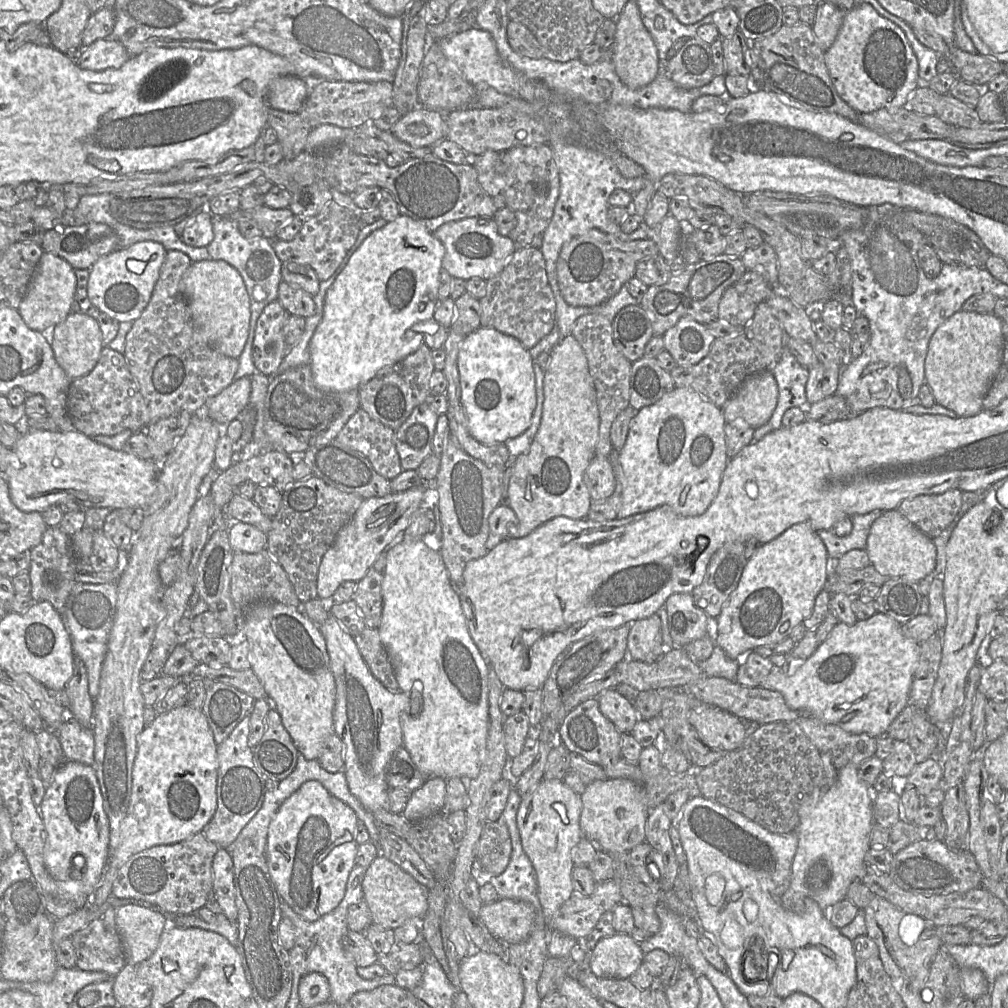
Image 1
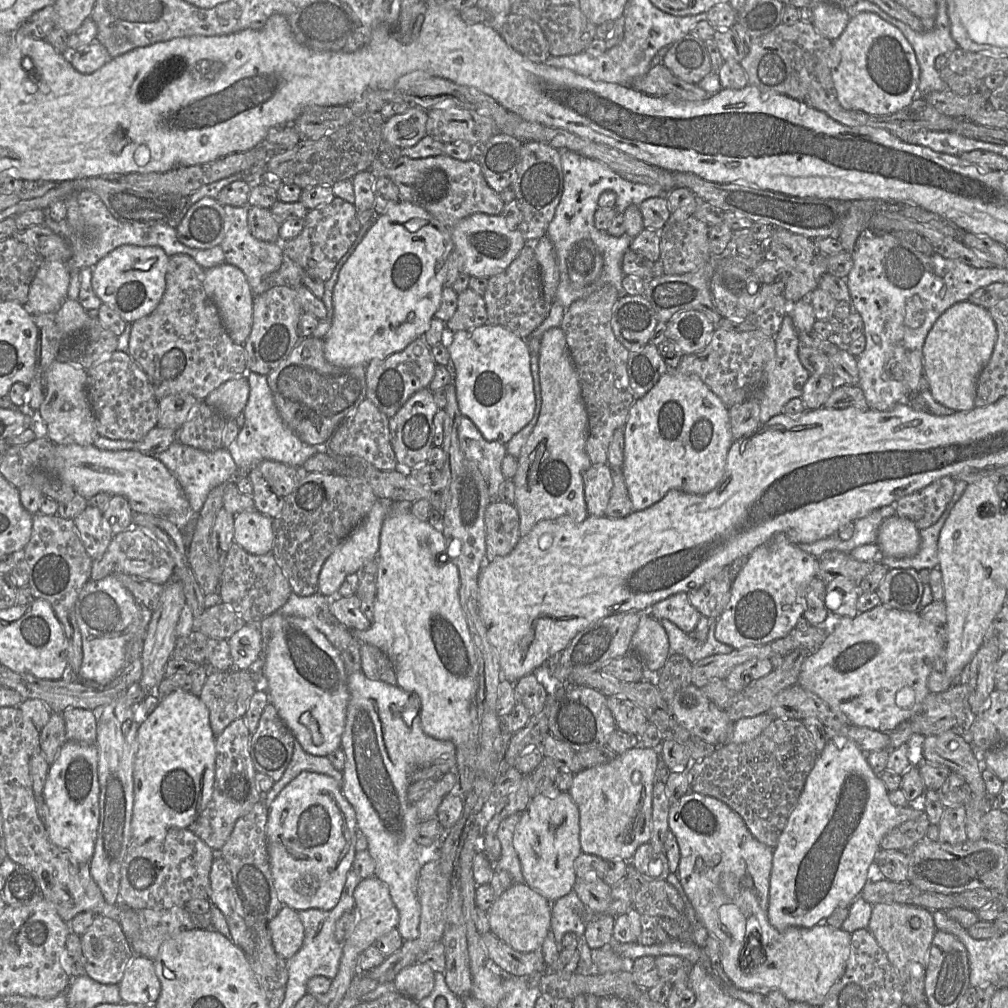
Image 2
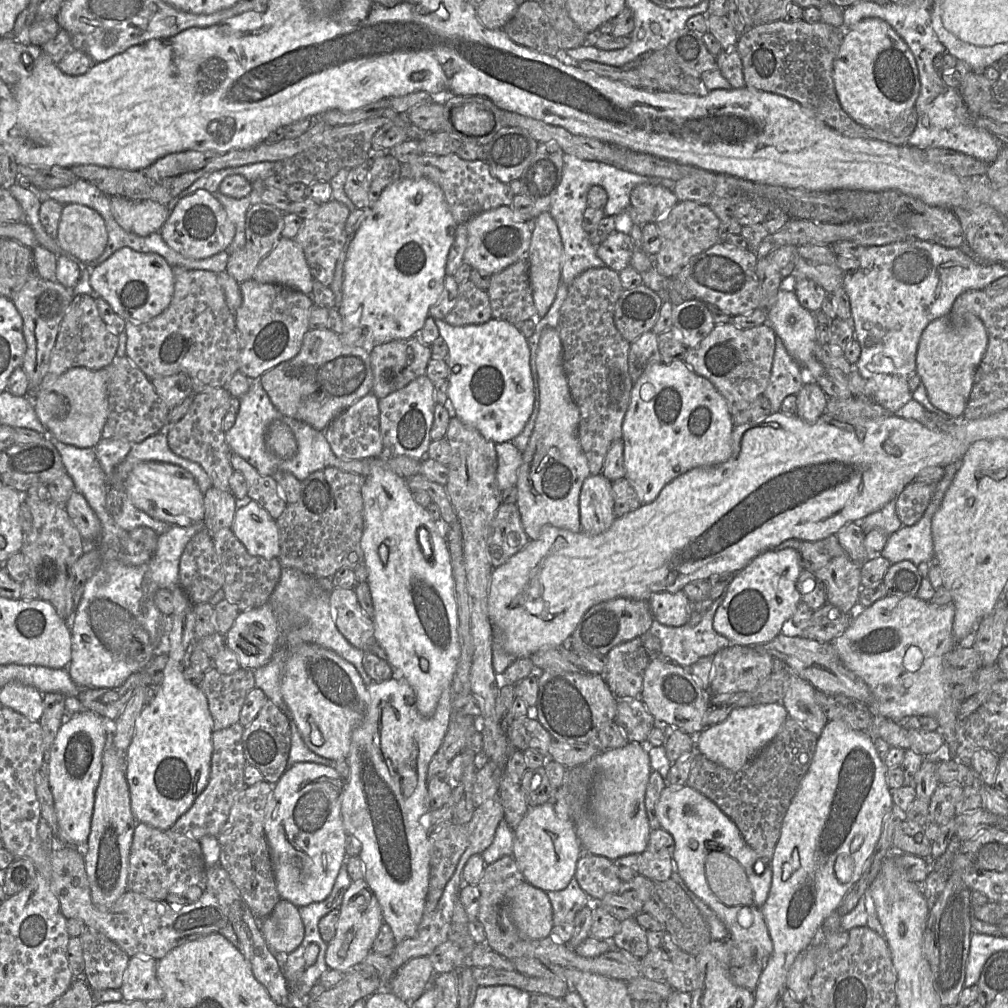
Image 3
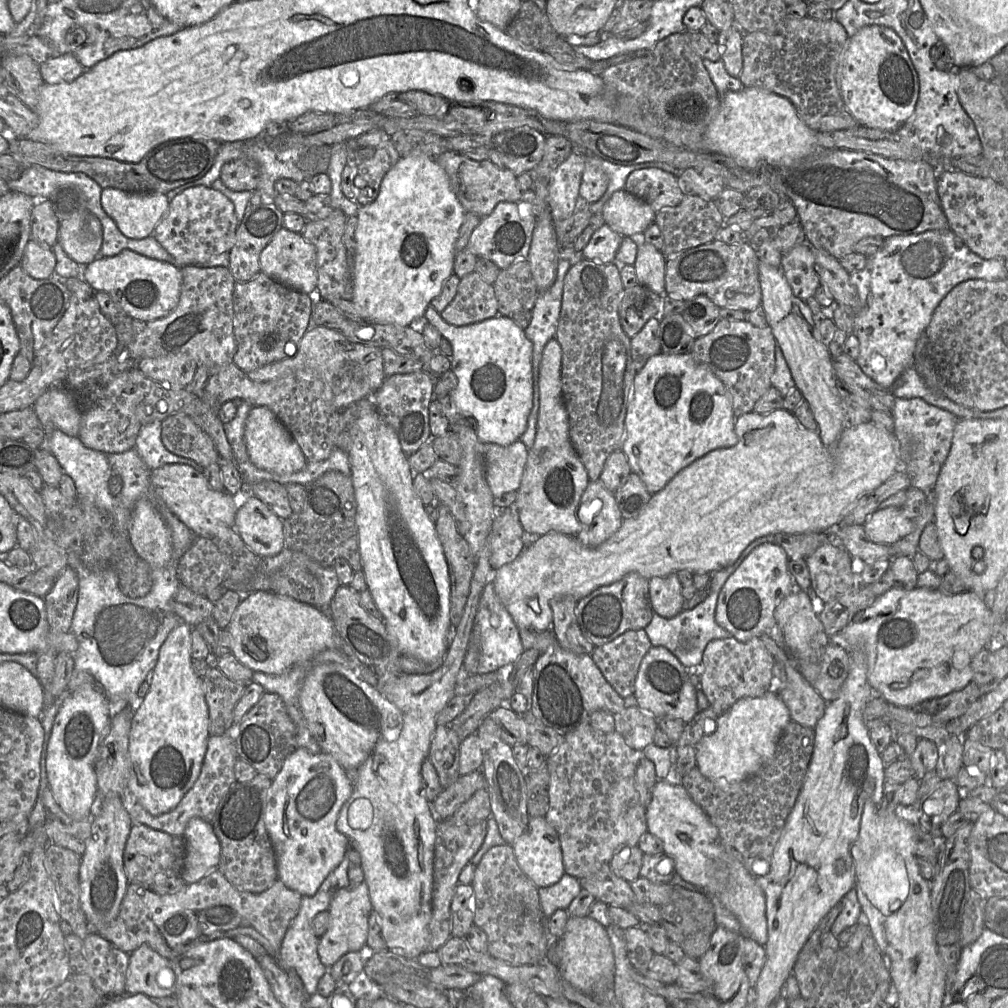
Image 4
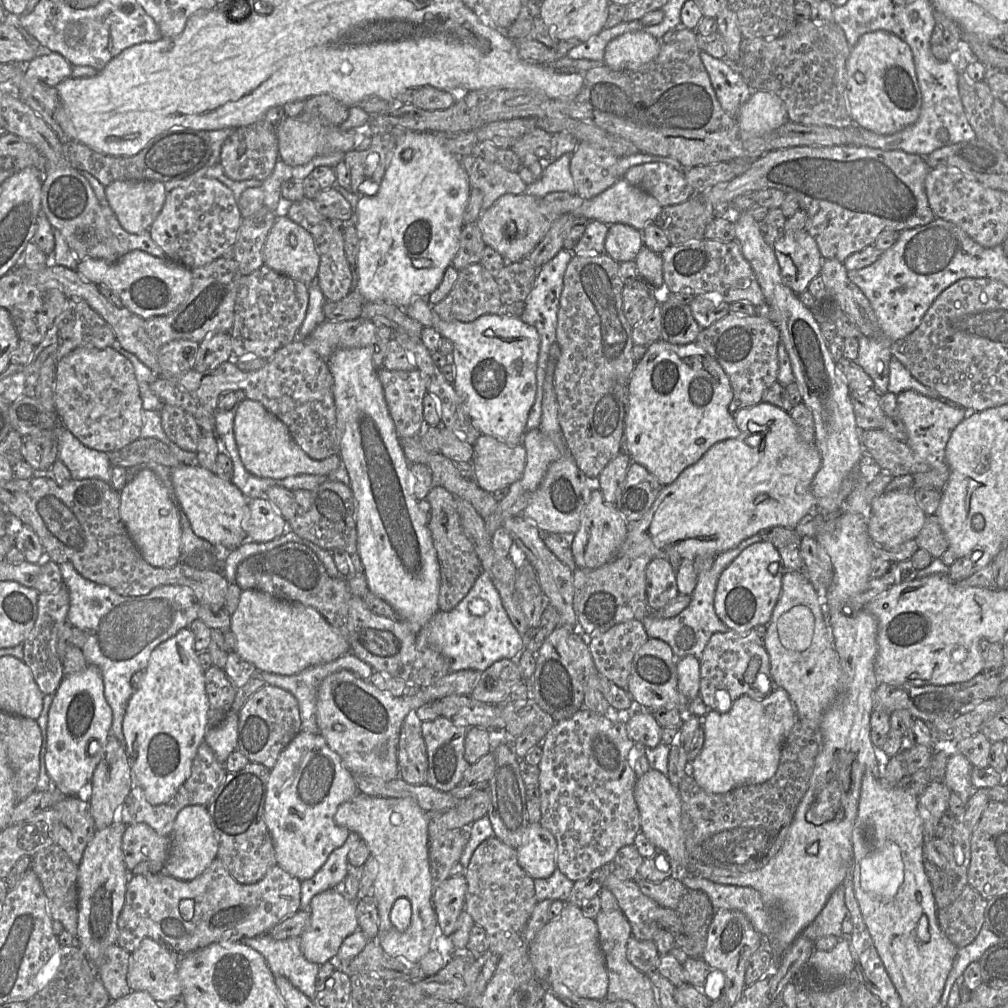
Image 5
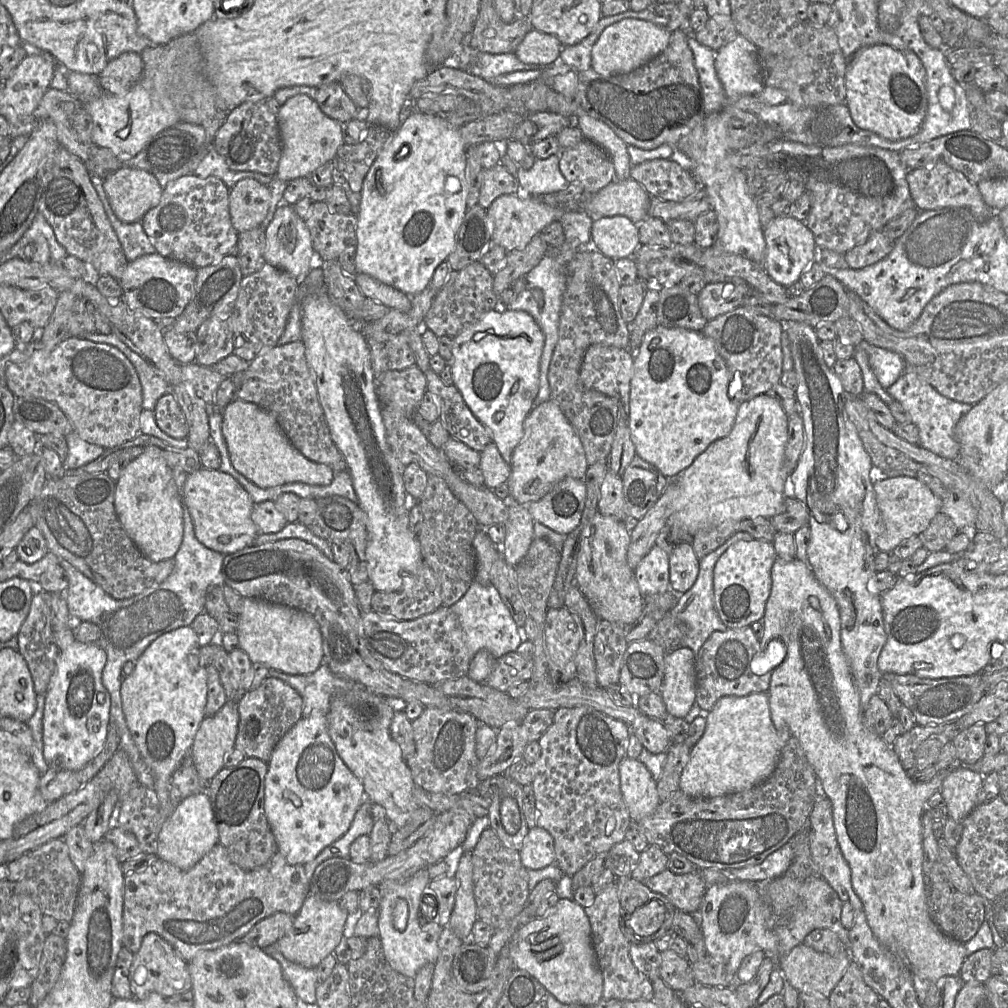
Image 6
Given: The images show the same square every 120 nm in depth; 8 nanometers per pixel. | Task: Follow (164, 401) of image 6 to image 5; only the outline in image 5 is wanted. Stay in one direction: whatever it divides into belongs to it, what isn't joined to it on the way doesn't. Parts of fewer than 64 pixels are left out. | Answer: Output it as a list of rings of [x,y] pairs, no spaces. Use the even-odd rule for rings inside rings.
[[[164,404],[160,409],[161,425],[166,436],[184,451],[196,453],[201,428],[185,410]]]

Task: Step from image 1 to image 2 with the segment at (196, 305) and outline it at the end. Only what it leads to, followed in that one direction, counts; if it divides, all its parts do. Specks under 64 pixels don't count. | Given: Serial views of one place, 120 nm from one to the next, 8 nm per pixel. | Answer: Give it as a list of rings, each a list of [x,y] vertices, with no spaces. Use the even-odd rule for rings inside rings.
[[[224,262],[204,270],[203,286],[208,298],[216,305],[231,340],[236,344],[243,345],[252,329],[254,299],[244,273],[238,267]]]

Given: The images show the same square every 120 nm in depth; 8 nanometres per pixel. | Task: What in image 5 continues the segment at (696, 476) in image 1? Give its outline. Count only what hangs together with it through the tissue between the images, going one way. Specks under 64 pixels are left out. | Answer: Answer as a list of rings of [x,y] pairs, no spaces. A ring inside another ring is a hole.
[[[696,341],[674,345],[654,342],[636,363],[629,381],[624,436],[626,452],[633,462],[644,466],[663,486],[673,483],[688,467],[697,463],[715,443],[739,436],[734,415],[729,410],[733,390],[720,364]]]

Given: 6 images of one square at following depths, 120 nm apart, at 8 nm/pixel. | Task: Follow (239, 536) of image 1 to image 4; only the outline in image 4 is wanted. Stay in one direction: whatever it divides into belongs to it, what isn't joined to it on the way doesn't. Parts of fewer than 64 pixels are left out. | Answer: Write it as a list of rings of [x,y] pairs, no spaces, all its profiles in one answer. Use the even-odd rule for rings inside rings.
[[[247,492],[245,503],[236,512],[234,529],[260,558],[275,556],[285,548],[283,520],[250,492]]]

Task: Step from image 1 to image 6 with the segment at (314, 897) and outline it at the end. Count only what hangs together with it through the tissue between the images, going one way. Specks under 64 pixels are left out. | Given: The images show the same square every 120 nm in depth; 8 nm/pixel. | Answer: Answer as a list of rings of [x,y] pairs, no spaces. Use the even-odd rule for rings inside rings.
[[[326,714],[302,717],[278,742],[268,762],[264,811],[278,851],[289,865],[305,865],[349,829],[365,799],[362,783],[344,764],[328,732]]]

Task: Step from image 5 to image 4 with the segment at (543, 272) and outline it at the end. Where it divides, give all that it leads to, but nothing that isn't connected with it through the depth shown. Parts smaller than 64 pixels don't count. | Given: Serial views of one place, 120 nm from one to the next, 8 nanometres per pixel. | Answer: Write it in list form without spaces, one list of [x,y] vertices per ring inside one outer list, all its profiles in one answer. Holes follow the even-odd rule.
[[[559,259],[554,284],[546,291],[539,293],[532,309],[532,319],[524,330],[533,344],[532,364],[534,374],[539,377],[539,366],[547,342],[555,337],[560,316],[564,279],[571,267],[567,260]]]

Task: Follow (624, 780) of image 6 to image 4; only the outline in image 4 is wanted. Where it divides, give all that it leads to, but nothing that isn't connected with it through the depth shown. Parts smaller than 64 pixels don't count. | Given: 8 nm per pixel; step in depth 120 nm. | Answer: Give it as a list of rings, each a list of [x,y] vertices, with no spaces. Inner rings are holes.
[[[657,780],[652,800],[646,808],[647,831],[663,843],[663,853],[674,862],[675,873],[719,899],[739,921],[744,936],[765,946],[767,942],[767,918],[765,894],[741,861],[731,856],[720,845],[717,827],[706,813],[689,796],[681,784],[670,784]],[[680,834],[690,838],[688,843],[680,839]]]

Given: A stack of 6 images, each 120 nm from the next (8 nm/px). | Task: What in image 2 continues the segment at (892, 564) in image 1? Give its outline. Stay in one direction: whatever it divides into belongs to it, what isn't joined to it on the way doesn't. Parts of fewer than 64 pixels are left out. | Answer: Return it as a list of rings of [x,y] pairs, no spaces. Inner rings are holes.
[[[896,514],[881,523],[876,544],[880,549],[880,556],[911,557],[920,549],[921,536],[911,520]]]

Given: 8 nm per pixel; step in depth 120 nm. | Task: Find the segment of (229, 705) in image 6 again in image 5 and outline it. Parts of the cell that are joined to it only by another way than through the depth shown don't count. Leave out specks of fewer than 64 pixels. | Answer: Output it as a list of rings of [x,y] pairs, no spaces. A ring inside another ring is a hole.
[[[233,709],[217,726],[206,731],[204,742],[212,749],[218,762],[225,764],[230,754],[237,749],[239,713]]]

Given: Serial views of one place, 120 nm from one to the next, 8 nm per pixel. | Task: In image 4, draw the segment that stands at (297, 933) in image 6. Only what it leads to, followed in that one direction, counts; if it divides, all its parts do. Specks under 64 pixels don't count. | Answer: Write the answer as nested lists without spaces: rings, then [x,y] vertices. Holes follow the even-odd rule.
[[[366,883],[338,890],[328,908],[329,924],[326,932],[319,938],[317,952],[320,961],[331,968],[343,955],[367,948],[368,920],[372,912],[369,890]]]

